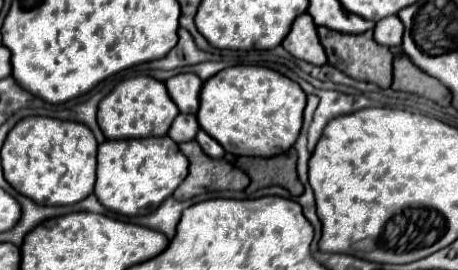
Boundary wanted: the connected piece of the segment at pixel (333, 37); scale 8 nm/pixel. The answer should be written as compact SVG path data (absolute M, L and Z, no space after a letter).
M318 27L318 35L320 35L320 43L328 55L328 63L332 67L340 69L342 73L350 75L352 79L370 81L384 89L390 87L390 83L392 83L392 53L388 47L378 45L374 41L372 31L366 31L364 35L348 35L348 33L332 31L328 27Z

